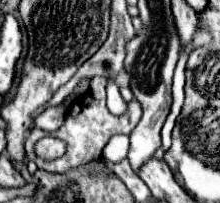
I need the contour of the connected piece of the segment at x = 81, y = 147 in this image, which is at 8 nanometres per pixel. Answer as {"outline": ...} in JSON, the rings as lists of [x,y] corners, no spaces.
{"outline":[[[93,77],[93,79],[91,79],[91,91],[89,91],[89,95],[79,97],[79,99],[69,107],[69,113],[67,113],[65,123],[61,125],[61,129],[57,129],[55,133],[51,133],[53,137],[57,137],[57,139],[61,139],[61,141],[67,143],[67,153],[65,153],[63,157],[51,161],[51,163],[43,163],[43,159],[39,159],[39,157],[35,155],[33,145],[45,135],[41,129],[35,127],[35,129],[31,131],[31,135],[27,137],[27,141],[25,141],[27,159],[29,159],[29,161],[35,161],[39,169],[53,171],[53,173],[55,173],[55,171],[57,171],[57,173],[65,173],[65,171],[69,171],[69,169],[73,169],[73,167],[85,165],[85,163],[91,161],[91,159],[97,159],[97,157],[101,155],[103,147],[109,143],[109,139],[111,139],[113,135],[119,135],[119,133],[129,135],[129,133],[133,131],[133,127],[136,127],[141,119],[141,105],[137,103],[137,101],[131,101],[125,115],[121,115],[121,117],[111,115],[111,111],[109,111],[107,105],[105,105],[105,85],[107,85],[107,81],[105,81],[103,77]]]}

